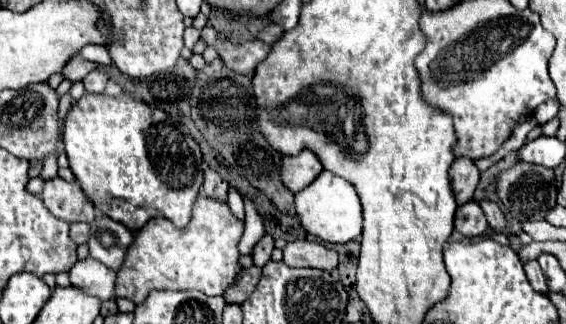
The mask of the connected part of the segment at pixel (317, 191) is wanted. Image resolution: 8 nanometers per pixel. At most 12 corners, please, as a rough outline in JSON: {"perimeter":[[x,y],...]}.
{"perimeter":[[323,170],[295,194],[303,228],[345,244],[363,232],[355,186]]}

